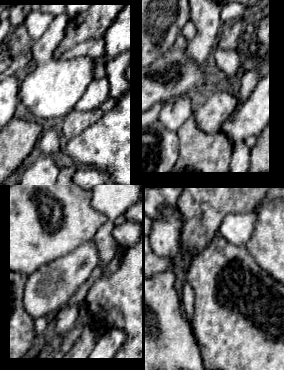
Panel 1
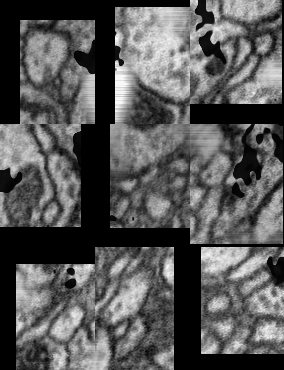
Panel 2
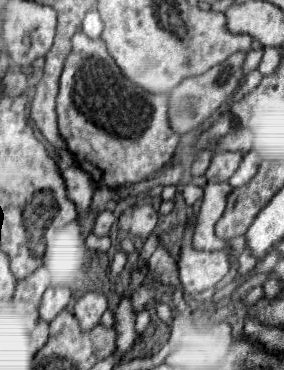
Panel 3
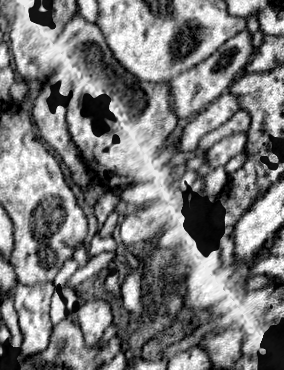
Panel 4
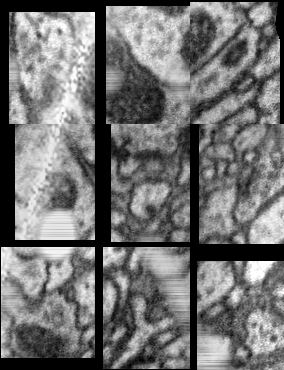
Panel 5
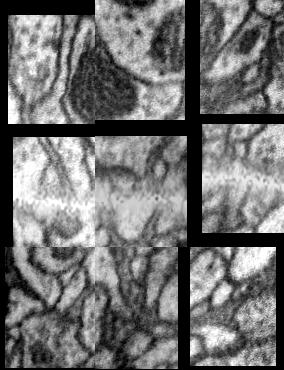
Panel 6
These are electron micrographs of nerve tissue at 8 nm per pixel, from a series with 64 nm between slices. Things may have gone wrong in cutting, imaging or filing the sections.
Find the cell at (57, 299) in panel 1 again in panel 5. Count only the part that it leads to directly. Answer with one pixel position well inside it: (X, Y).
(217, 76)

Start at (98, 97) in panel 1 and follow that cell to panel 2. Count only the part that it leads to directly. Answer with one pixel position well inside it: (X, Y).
(262, 258)

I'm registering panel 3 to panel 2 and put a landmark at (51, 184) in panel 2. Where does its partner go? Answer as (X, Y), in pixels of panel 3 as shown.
(66, 204)

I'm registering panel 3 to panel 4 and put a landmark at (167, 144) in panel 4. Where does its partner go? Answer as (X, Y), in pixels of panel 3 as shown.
(174, 152)

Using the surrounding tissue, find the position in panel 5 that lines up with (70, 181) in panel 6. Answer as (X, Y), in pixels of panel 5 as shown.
(81, 150)

